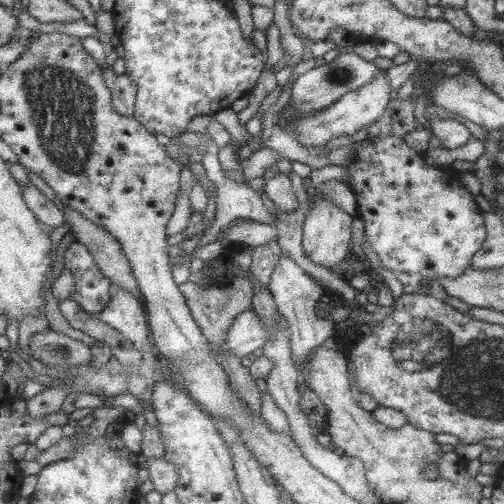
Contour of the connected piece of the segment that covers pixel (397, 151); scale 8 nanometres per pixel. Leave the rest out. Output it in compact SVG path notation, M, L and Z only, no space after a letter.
M379 136L378 138L366 138L362 141L353 142L351 145L353 153L349 157L348 163L343 165L347 174L347 179L344 182L349 186L355 198L356 216L362 221L365 243L375 252L382 266L392 272L407 272L409 274L410 272L418 272L422 278L434 280L437 280L437 277L455 277L461 275L461 271L468 270L473 253L481 247L481 240L486 235L485 228L483 228L483 218L481 218L481 224L479 224L479 210L477 210L477 206L473 202L473 194L469 190L465 192L455 180L453 180L453 192L447 192L447 188L449 188L449 176L445 178L443 170L437 170L437 168L431 168L431 164L425 164L421 153L407 146L401 137Z

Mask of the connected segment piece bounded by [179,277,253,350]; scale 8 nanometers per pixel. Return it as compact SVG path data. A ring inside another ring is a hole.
M235 277L229 283L222 286L215 286L203 290L198 288L190 280L179 285L181 292L187 297L187 304L189 305L189 312L200 326L201 333L208 340L209 347L220 346L222 339L224 338L224 332L227 328L230 328L230 324L241 312L250 309L251 296L253 296L253 285L249 283L249 280L245 280L241 277Z

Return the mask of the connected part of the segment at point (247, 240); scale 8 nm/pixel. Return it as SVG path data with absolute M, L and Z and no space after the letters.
M239 220L224 231L227 242L238 243L249 247L263 246L277 239L275 227L251 220Z

